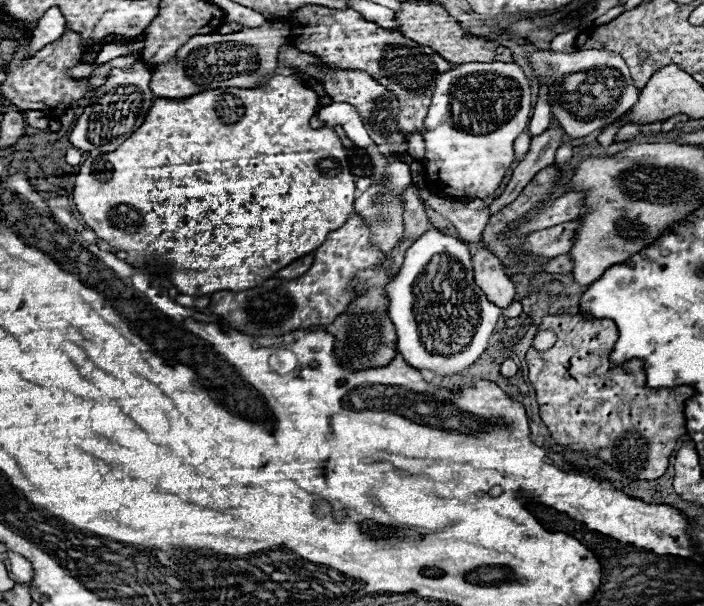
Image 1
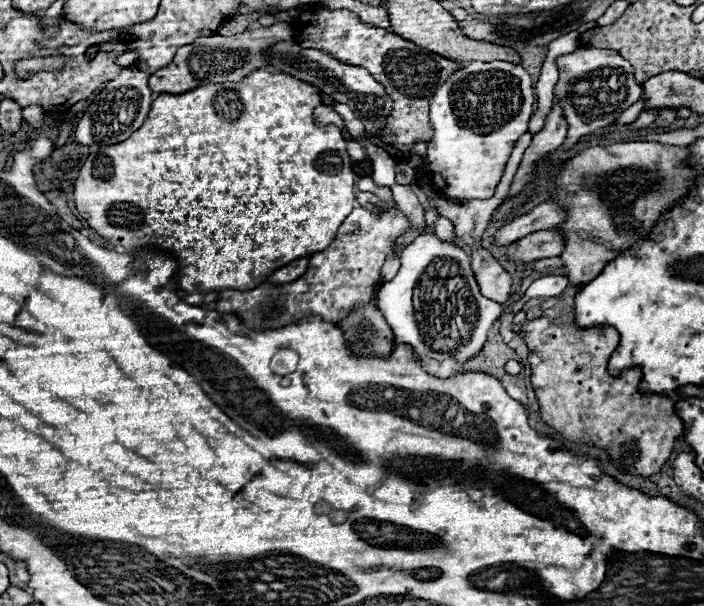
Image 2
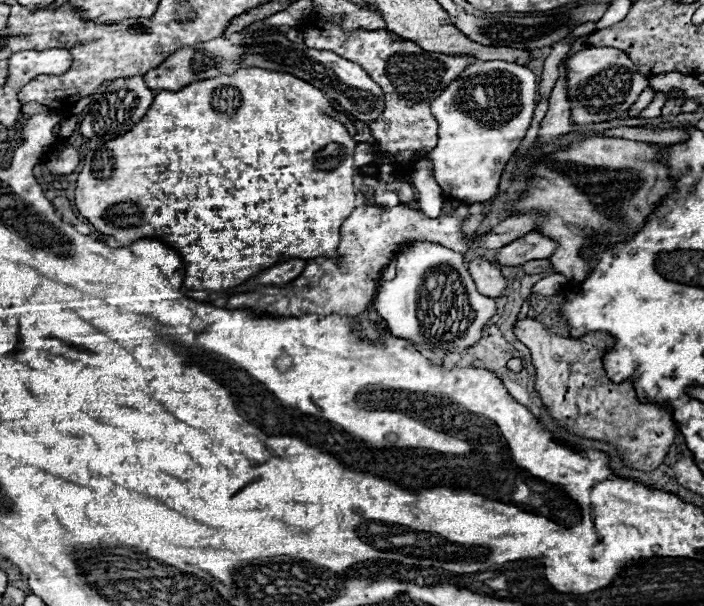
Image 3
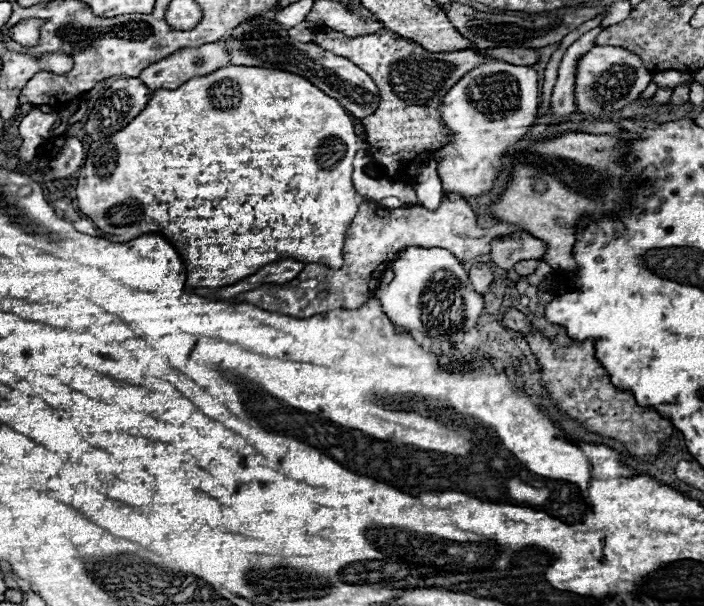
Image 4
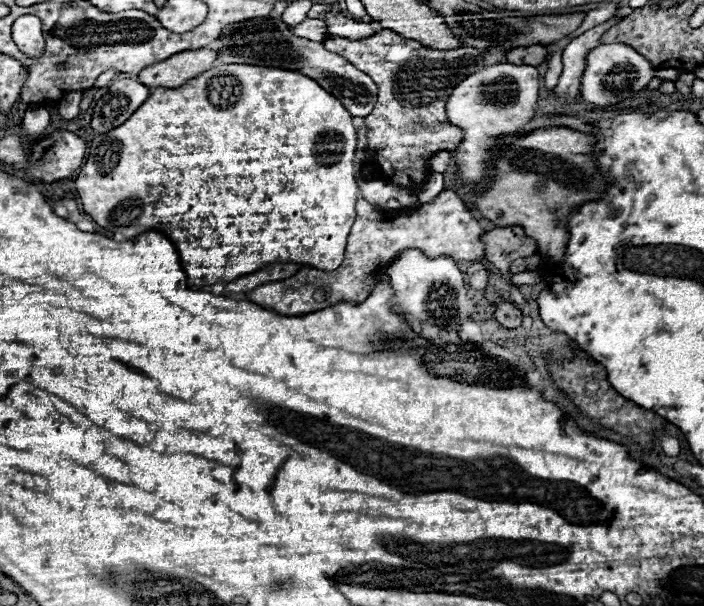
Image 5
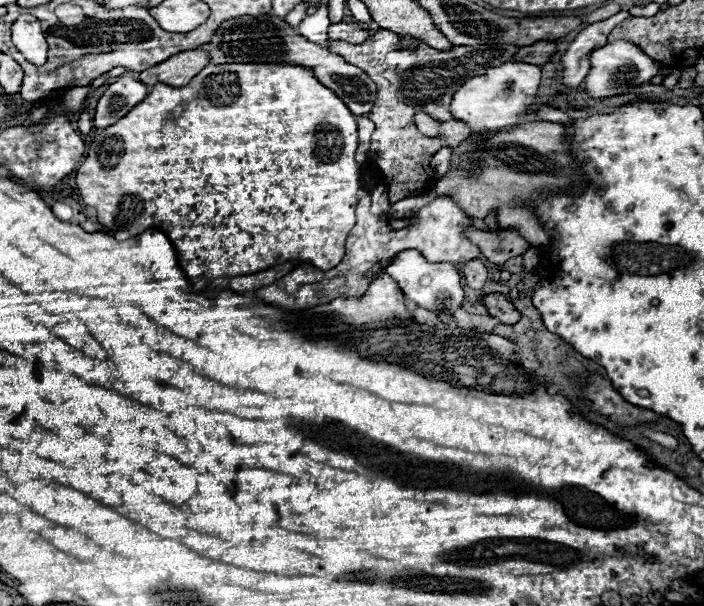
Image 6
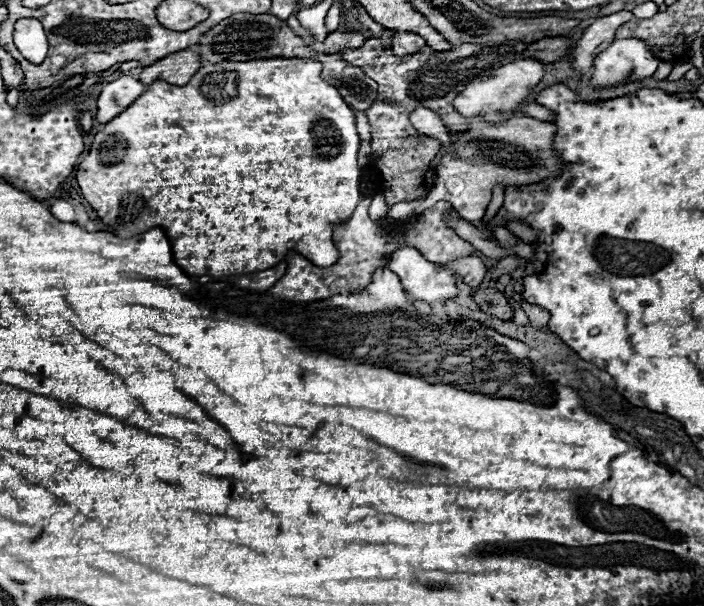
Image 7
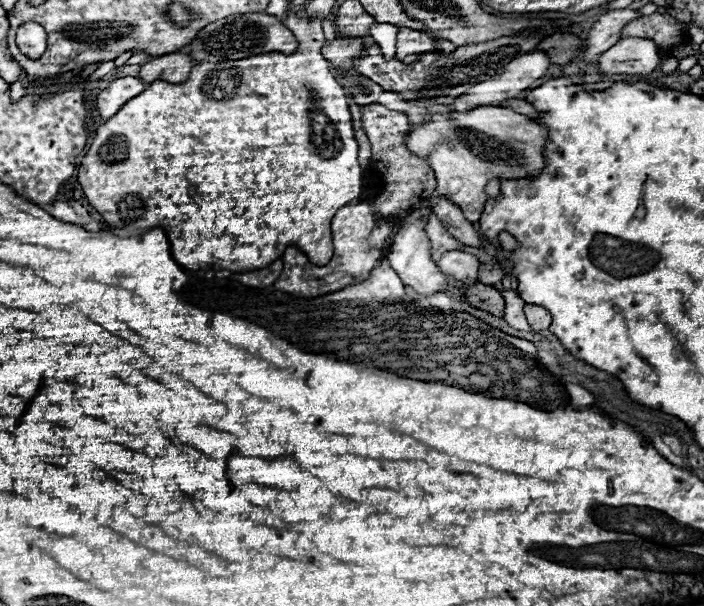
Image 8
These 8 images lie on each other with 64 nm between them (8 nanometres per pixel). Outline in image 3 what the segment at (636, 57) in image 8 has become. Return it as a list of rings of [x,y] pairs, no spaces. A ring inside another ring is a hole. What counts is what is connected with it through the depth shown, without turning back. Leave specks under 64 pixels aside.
[[[592,46],[588,50],[578,50],[576,54],[570,54],[564,62],[568,70],[566,84],[568,84],[568,98],[572,110],[572,124],[578,124],[580,130],[588,130],[590,124],[600,124],[620,118],[622,112],[626,112],[636,102],[640,92],[648,86],[648,78],[638,74],[632,60],[616,48]],[[590,84],[598,84],[598,86],[590,86]],[[586,86],[590,86],[592,92],[590,94],[586,92],[584,96],[582,92]]]

